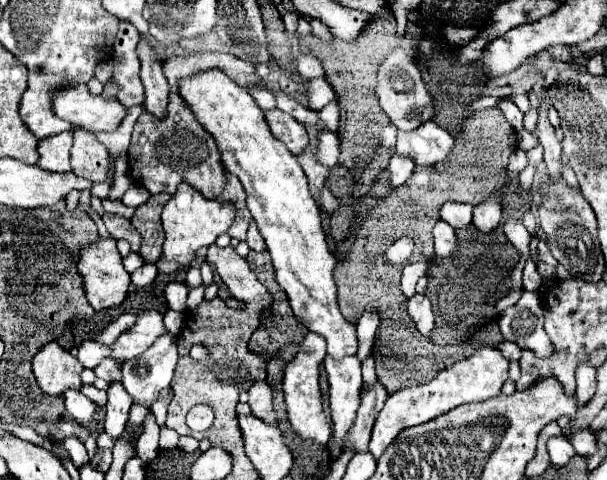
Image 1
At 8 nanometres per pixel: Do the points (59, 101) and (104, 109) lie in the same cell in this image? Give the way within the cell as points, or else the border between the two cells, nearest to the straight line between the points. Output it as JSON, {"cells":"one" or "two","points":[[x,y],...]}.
{"cells":"one","points":[[82,106]]}

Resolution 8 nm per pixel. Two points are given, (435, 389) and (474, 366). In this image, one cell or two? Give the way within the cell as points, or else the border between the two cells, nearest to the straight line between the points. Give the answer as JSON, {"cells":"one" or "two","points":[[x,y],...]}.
{"cells":"one","points":[[454,387]]}

